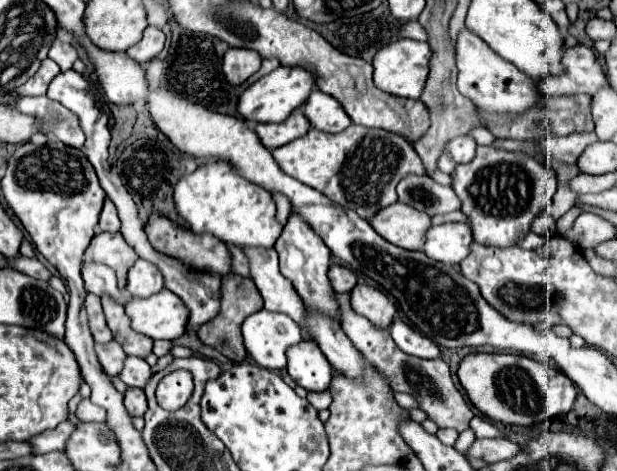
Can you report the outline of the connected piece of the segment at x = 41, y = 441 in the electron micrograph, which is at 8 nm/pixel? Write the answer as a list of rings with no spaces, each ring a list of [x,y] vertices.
[[[64,421],[54,429],[46,429],[40,435],[34,435],[28,441],[32,447],[32,453],[40,455],[40,453],[50,453],[50,451],[64,451],[66,439],[70,437],[72,431],[74,431],[74,425],[70,421]]]

